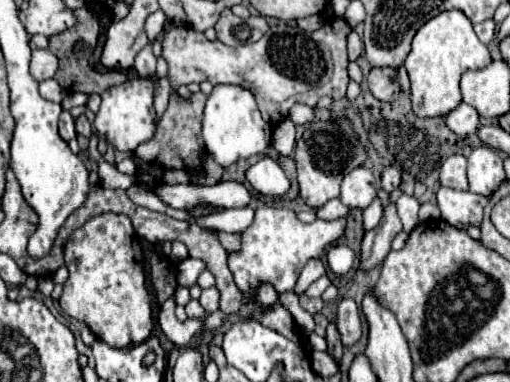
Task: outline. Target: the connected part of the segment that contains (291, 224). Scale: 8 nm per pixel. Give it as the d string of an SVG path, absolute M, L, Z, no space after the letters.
M257 207L253 223L241 231L241 249L227 255L227 265L233 273L235 285L241 289L243 301L255 301L257 299L257 287L261 283L273 285L277 293L291 291L295 287L295 281L303 269L303 265L313 259L321 257L325 253L325 247L337 241L345 231L345 217L337 221L323 221L317 219L315 223L303 223L299 221L297 213L289 207Z

